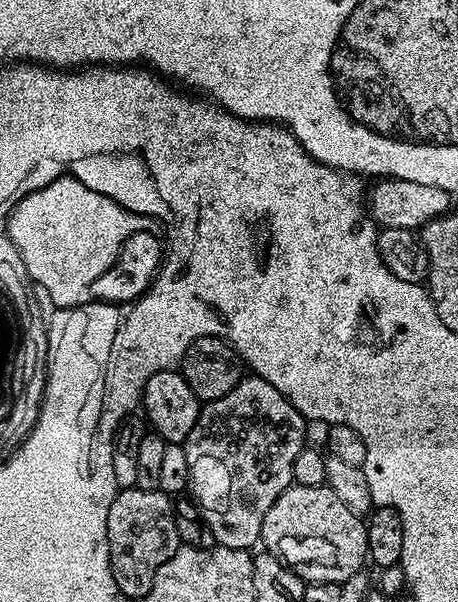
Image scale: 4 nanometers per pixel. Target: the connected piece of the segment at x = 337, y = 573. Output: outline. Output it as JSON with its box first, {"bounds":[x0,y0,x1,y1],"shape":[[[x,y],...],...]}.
{"bounds":[260,487,366,583],"shape":[[[328,487],[287,488],[263,517],[260,546],[306,583],[345,583],[366,566],[366,520],[353,515]]]}

